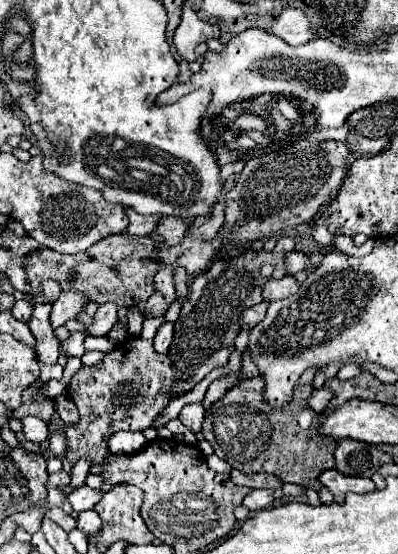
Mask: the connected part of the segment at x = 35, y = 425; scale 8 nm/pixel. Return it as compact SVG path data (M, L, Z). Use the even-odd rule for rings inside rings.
M28 415L22 419L24 423L24 435L26 435L26 441L32 441L32 443L44 443L48 439L48 423L44 423L40 417L34 417L34 415Z

